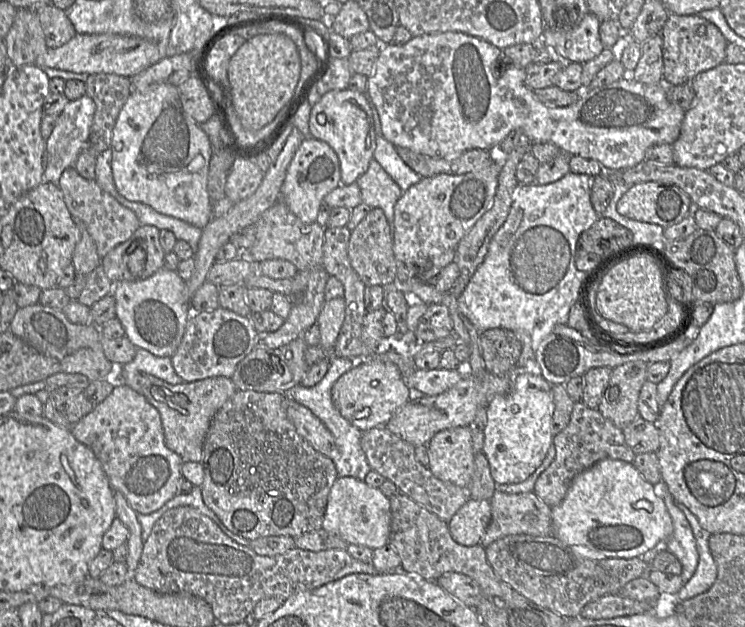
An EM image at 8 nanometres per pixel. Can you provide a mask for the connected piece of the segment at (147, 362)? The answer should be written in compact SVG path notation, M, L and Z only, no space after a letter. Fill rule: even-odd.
M138 348L134 359L122 366L116 366L117 371L113 377L119 381L121 372L142 372L166 381L172 385L183 383L183 379L176 373L171 357L159 357L151 352Z

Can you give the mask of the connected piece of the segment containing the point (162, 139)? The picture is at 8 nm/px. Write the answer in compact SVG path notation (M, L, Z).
M161 83L133 91L122 107L112 133L112 174L117 191L129 201L151 206L161 214L203 229L212 219L207 184L213 148L206 133L183 107L178 86Z

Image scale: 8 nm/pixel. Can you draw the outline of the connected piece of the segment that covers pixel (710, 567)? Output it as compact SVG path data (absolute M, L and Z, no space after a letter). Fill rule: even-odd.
M682 504L677 507L686 517L696 540L696 548L699 555L699 562L695 573L677 593L679 601L691 599L708 591L717 578L717 566L709 550L709 537L711 534L704 530L697 518Z

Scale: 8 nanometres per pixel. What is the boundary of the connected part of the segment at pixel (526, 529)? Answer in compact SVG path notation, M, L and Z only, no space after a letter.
M495 490L491 497L491 521L480 545L487 547L494 541L509 535L525 534L533 536L552 535L552 509L534 493L508 494Z

